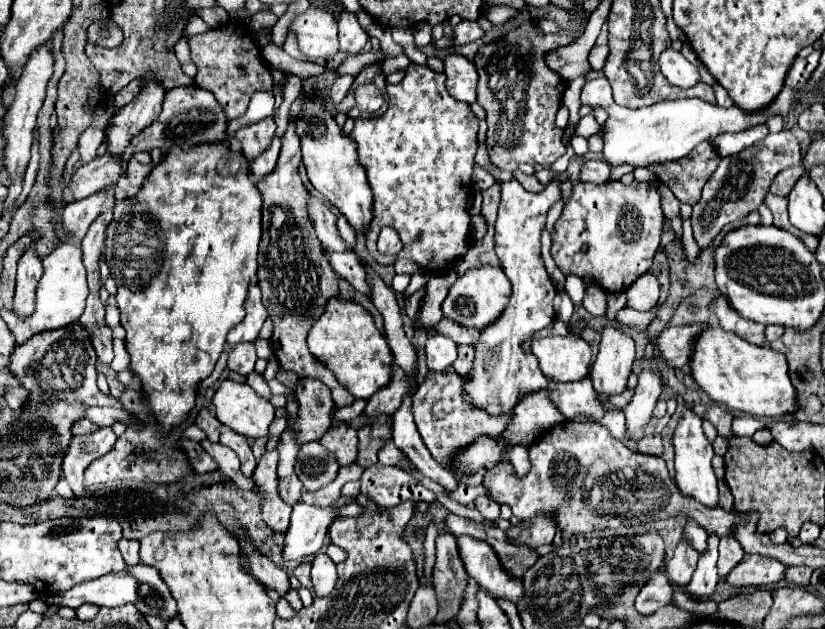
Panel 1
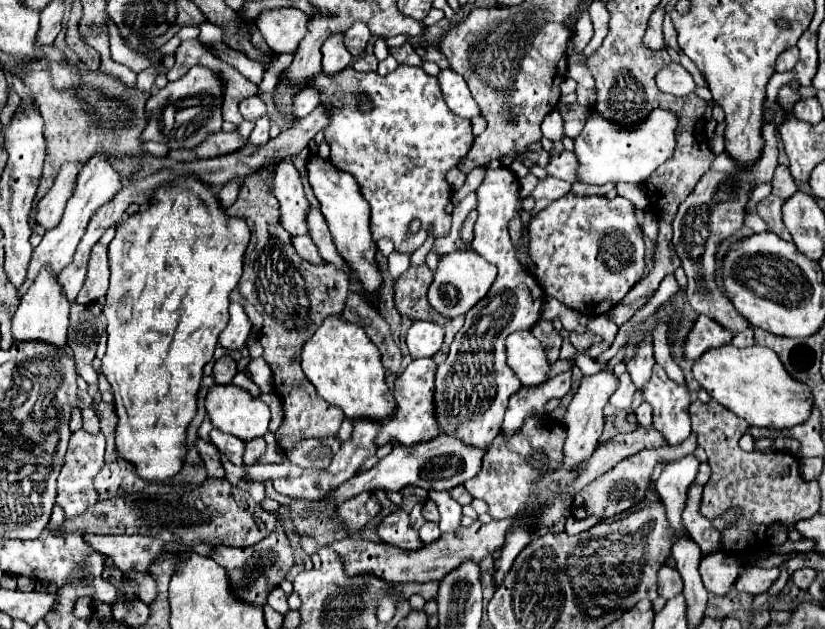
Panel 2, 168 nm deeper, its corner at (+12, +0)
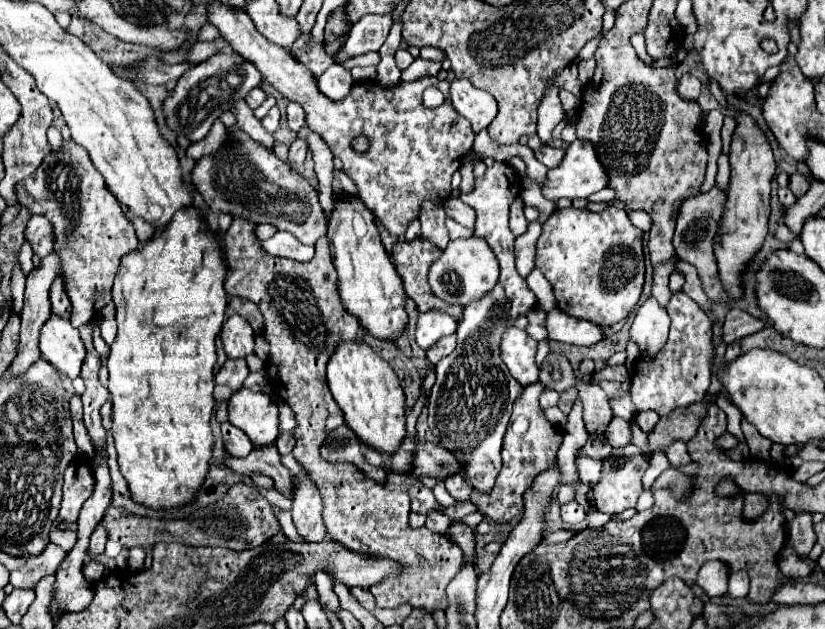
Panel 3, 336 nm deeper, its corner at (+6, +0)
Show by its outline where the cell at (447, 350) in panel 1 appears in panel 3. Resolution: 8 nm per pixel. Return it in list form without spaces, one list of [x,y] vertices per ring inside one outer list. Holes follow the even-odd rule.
[[[430,311],[430,313],[420,313],[418,325],[416,325],[416,343],[420,349],[428,351],[438,339],[452,335],[456,331],[458,323],[446,313]]]

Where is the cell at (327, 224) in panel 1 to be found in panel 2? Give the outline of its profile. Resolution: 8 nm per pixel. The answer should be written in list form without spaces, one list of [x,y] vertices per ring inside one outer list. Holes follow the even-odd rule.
[[[284,159],[274,169],[274,193],[280,201],[280,225],[290,235],[308,235],[304,221],[308,201],[302,191],[298,169],[290,159]]]

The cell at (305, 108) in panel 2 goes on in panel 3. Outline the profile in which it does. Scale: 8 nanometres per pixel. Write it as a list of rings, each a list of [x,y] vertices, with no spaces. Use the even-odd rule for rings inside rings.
[[[290,103],[286,109],[286,115],[288,115],[288,125],[292,131],[298,132],[302,125],[306,125],[306,113],[300,103]]]

